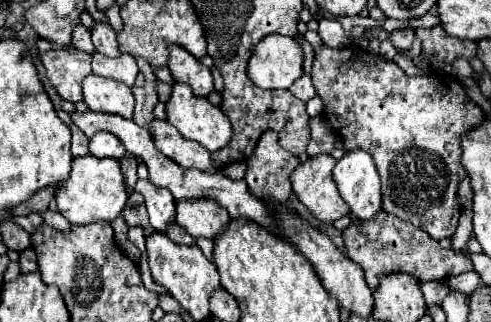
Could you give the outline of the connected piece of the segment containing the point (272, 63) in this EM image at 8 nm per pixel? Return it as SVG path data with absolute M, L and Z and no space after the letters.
M268 35L248 59L248 77L262 89L288 89L302 75L302 47L284 35Z

